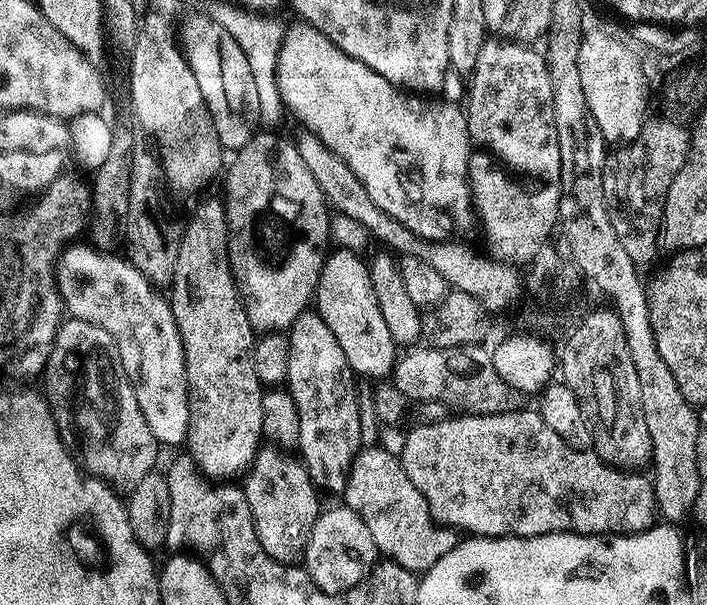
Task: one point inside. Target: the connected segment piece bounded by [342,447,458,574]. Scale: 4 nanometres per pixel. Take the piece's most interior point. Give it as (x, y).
(378, 489)

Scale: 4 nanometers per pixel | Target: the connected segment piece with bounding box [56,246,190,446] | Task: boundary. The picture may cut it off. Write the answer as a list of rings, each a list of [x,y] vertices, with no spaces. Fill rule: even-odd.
[[[69,247],[56,261],[56,286],[60,291],[60,297],[64,300],[65,309],[75,319],[90,322],[106,330],[106,334],[110,334],[116,346],[116,355],[120,357],[120,364],[136,389],[138,406],[150,426],[157,445],[183,445],[188,439],[188,419],[190,418],[188,379],[184,365],[182,338],[172,313],[171,303],[165,297],[163,300],[160,297],[163,295],[127,259],[119,260],[118,257],[108,256],[112,254],[105,254],[95,247],[87,247]]]

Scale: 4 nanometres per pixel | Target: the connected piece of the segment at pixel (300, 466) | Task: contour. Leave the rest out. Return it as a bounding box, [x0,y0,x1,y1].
[242,446,322,561]

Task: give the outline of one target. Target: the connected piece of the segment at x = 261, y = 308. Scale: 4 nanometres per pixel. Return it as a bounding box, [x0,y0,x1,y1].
[222,130,329,334]

